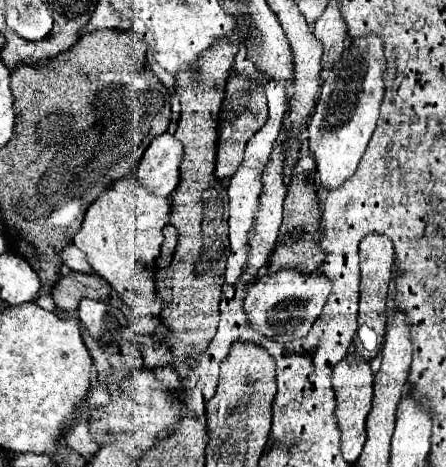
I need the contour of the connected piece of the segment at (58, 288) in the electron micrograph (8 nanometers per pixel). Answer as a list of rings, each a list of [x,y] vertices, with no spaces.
[[[71,271],[63,275],[53,287],[55,307],[63,311],[75,311],[83,297],[107,301],[109,293],[111,293],[111,285],[103,277],[95,273],[79,273],[79,271]]]

